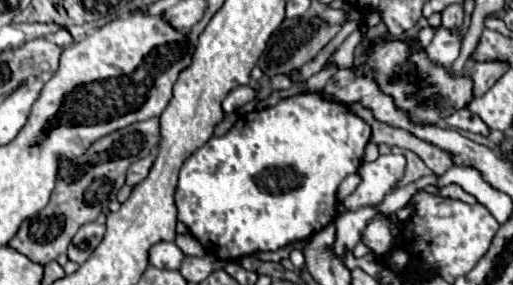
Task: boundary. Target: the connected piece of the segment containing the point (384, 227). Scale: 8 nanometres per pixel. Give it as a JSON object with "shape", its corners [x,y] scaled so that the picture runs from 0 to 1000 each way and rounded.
{"shape":[[[737,758],[733,772],[725,772],[725,786],[710,807],[710,842],[706,849],[713,863],[721,863],[733,898],[756,891],[760,856],[768,849],[768,835],[760,828],[760,807],[756,807],[756,765]]]}

